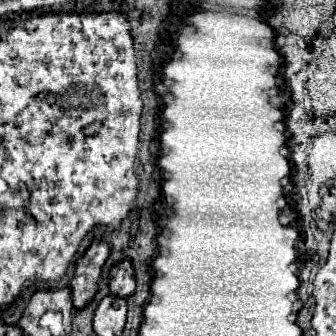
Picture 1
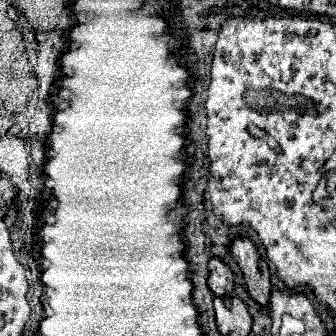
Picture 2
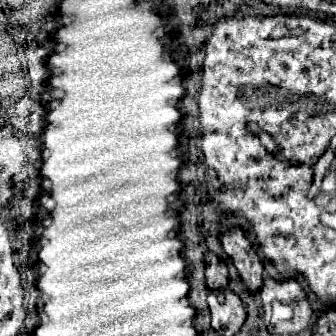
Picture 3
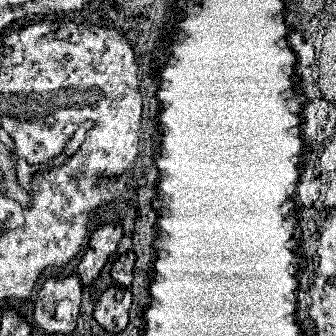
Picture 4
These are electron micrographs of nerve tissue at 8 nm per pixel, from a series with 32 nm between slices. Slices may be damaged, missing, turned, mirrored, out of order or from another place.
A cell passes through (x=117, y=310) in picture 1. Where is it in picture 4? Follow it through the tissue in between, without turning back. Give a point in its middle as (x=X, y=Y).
(x=111, y=310)

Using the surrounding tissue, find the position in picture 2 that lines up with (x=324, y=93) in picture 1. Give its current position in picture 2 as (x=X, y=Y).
(x=18, y=92)

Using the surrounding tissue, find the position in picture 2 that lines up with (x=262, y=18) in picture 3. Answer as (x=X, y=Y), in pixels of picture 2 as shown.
(x=272, y=22)

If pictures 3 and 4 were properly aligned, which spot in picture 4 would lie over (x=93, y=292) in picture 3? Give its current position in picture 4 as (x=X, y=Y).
(x=244, y=295)

